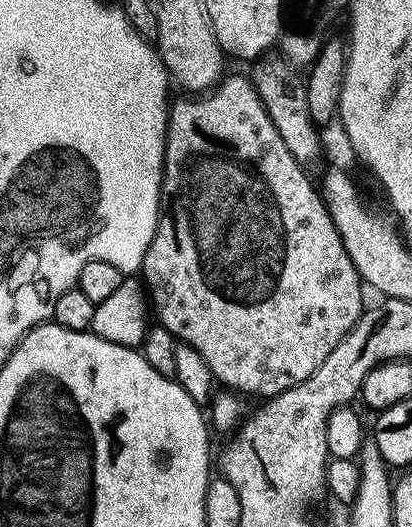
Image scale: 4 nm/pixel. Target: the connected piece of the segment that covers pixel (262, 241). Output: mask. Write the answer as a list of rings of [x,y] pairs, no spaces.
[[[235,73],[224,76],[219,84],[206,93],[198,95],[179,95],[170,102],[167,114],[167,141],[163,144],[163,182],[159,192],[159,222],[155,228],[153,239],[145,251],[141,280],[147,290],[150,308],[157,316],[158,324],[164,325],[173,334],[176,342],[194,347],[209,363],[209,371],[213,371],[216,382],[224,390],[236,394],[248,393],[251,397],[266,399],[276,397],[289,387],[297,387],[333,352],[333,347],[345,339],[345,335],[357,323],[363,314],[363,289],[359,272],[353,267],[345,247],[341,243],[341,235],[337,235],[337,227],[323,202],[320,190],[311,186],[304,166],[285,147],[285,139],[277,133],[277,127],[266,113],[265,107],[255,90],[250,76]]]

